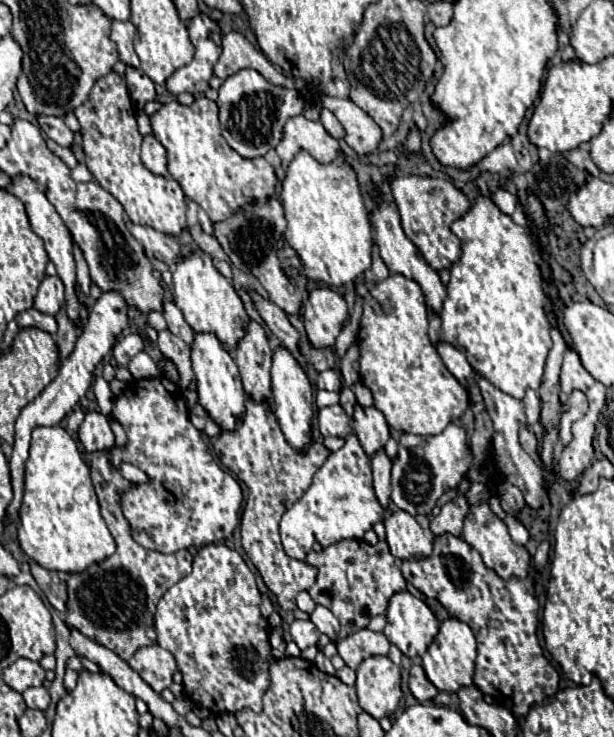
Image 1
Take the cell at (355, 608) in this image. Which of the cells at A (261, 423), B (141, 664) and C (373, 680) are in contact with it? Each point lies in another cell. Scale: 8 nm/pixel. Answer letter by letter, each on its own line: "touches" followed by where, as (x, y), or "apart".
A: touches (316, 573)
B: apart
C: apart

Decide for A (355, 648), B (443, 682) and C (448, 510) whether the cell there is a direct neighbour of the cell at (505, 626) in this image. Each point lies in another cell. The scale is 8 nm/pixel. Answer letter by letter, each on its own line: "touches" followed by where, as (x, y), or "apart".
A: apart
B: touches (475, 643)
C: touches (447, 533)

